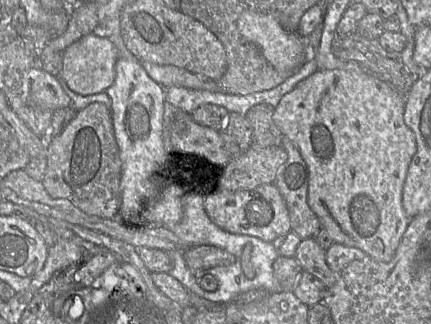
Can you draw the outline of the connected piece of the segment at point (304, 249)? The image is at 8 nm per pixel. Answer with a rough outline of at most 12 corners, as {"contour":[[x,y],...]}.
{"contour":[[315,237],[302,239],[295,258],[326,288],[336,275]]}

